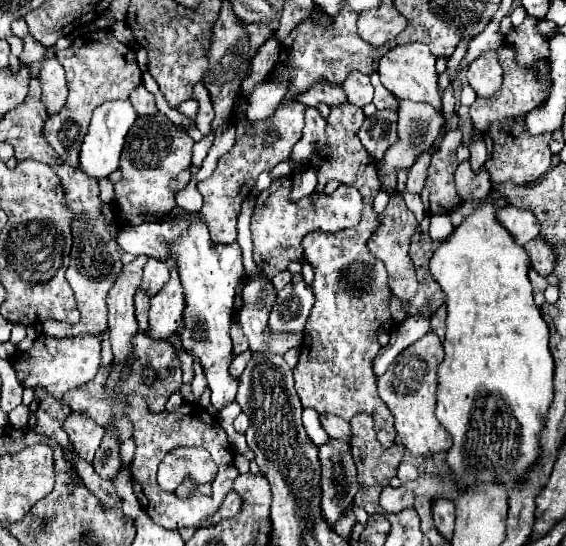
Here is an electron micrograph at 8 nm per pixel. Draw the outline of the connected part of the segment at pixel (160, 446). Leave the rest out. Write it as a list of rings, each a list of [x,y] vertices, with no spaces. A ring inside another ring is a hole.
[[[128,394],[124,398],[124,404],[126,404],[124,412],[134,426],[132,440],[136,442],[136,452],[134,452],[134,458],[130,464],[130,472],[132,472],[134,494],[138,498],[142,510],[162,528],[168,528],[168,530],[178,530],[184,526],[196,528],[204,518],[208,518],[212,512],[216,512],[216,508],[224,500],[224,494],[228,494],[232,490],[232,482],[238,476],[238,470],[234,466],[234,452],[228,444],[226,432],[222,430],[220,422],[198,404],[182,404],[180,410],[170,412],[170,414],[166,410],[160,414],[148,412],[142,396],[138,396],[138,394]],[[178,446],[202,446],[212,454],[212,460],[218,466],[218,474],[216,474],[216,480],[212,482],[210,496],[194,492],[194,494],[190,494],[190,498],[182,500],[176,494],[168,494],[168,492],[160,490],[160,486],[156,484],[156,468],[158,468],[160,460],[164,458],[164,452],[170,452]]]

